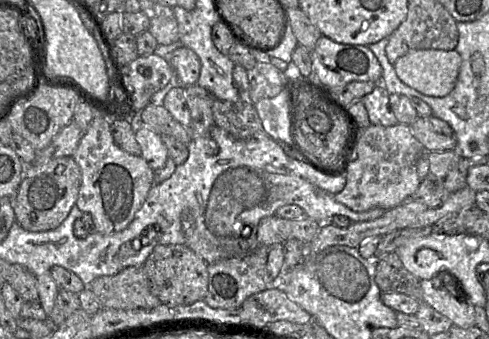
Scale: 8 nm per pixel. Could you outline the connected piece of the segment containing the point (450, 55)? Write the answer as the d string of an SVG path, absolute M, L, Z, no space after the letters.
M411 50L393 64L397 77L410 88L432 97L444 97L453 89L462 63L454 50Z

